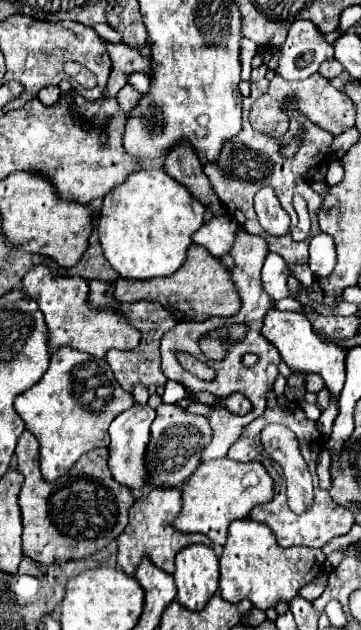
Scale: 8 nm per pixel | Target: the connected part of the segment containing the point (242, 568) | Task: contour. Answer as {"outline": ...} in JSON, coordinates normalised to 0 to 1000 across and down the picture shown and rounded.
{"outline":[[[698,824],[643,827],[632,840],[632,859],[609,884],[609,944],[659,957],[670,951],[698,954],[715,967],[759,967],[776,954],[803,957],[825,935],[875,919],[903,881],[892,871],[864,868],[776,868],[753,840]]]}

